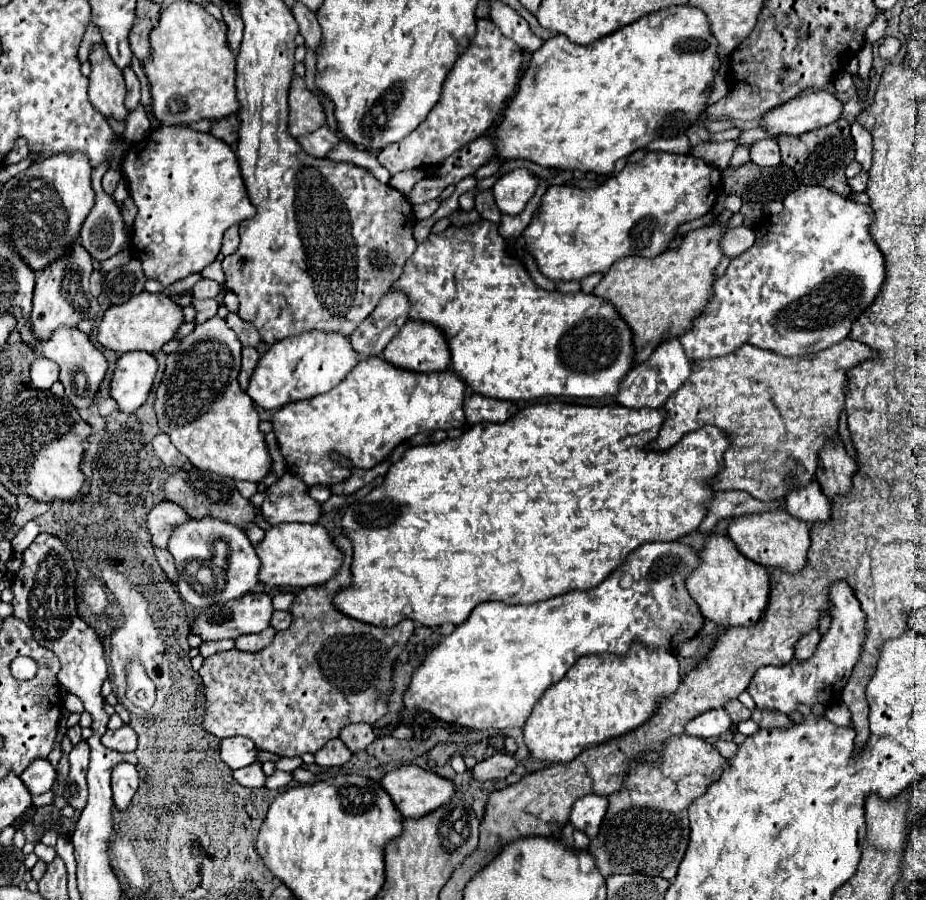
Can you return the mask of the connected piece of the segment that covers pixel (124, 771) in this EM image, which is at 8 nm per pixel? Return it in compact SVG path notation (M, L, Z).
M119 762L119 766L113 766L111 772L111 786L113 786L113 802L119 810L125 810L131 802L135 790L137 790L139 778L137 770L129 762Z

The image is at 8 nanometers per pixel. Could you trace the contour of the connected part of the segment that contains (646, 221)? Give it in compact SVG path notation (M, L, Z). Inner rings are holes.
M649 152L639 164L627 164L617 176L609 178L607 182L603 182L603 184L599 184L595 188L581 190L581 188L571 188L571 186L551 186L541 198L541 210L539 210L537 218L533 218L533 222L525 230L525 242L527 242L533 258L537 260L539 270L551 280L581 280L581 278L585 278L585 276L589 276L593 272L603 272L605 274L619 258L625 258L625 256L659 256L661 252L665 252L669 240L673 238L673 234L677 230L677 226L683 224L683 222L697 220L697 218L705 216L713 208L713 204L715 204L717 196L721 194L721 190L723 190L723 186L721 186L721 170L717 170L715 166L703 162L701 158L695 158L691 154L681 156L681 154L669 154L669 152Z

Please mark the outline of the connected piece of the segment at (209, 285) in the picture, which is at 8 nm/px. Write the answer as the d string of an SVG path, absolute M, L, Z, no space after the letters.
M201 278L191 290L193 298L217 298L219 292L221 292L221 286L209 278Z

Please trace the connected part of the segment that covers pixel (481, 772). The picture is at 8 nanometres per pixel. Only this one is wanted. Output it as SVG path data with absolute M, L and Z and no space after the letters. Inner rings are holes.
M495 754L491 758L477 762L473 768L469 768L469 772L473 780L499 780L499 778L507 778L515 766L517 760L513 756Z

